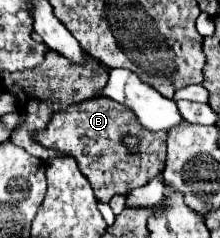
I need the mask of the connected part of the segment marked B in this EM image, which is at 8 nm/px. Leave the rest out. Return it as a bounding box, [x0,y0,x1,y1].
[35,97,167,203]

